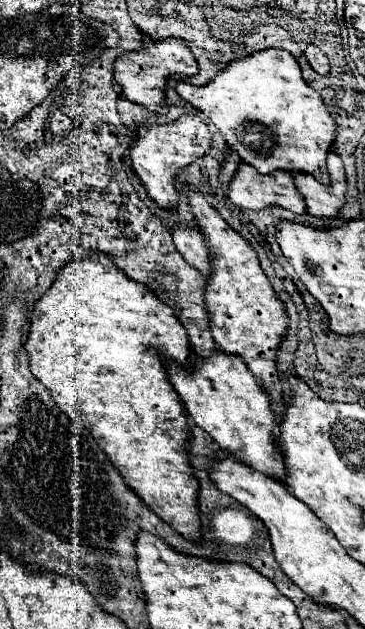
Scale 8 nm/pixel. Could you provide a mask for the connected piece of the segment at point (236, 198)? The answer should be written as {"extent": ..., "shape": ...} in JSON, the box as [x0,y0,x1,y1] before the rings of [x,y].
{"extent":[229,165,307,213],"shape":[[[239,165],[231,185],[229,199],[233,205],[243,209],[265,209],[265,207],[283,207],[293,213],[305,213],[307,205],[295,181],[289,173],[271,173],[261,175],[251,169],[251,165]]]}

